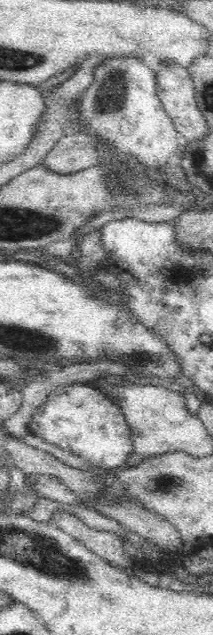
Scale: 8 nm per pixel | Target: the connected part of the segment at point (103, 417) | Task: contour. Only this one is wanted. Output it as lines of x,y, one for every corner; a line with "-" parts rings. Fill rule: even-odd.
74,383
50,392
44,404
37,408
28,427
32,435
45,443
67,450
99,470
124,467
134,455
131,429
121,409
87,384

